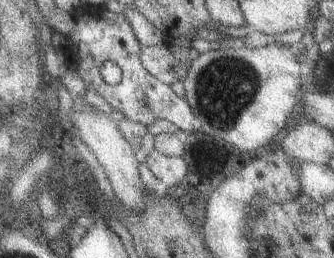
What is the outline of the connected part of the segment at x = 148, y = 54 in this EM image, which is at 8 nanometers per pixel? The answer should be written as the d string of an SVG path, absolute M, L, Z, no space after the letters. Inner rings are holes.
M167 44L144 46L143 62L150 73L153 73L163 82L174 85L174 83L180 79L180 77L178 77L178 71L176 71L179 61L171 48L172 47Z

